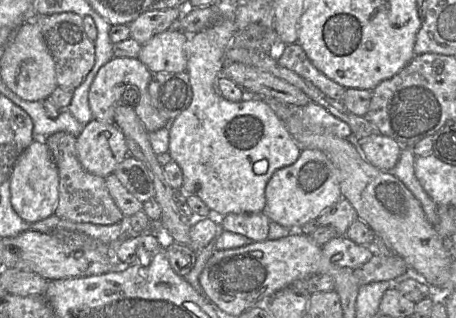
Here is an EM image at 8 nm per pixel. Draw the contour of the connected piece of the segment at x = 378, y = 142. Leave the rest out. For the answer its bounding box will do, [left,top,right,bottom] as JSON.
[356,132,403,171]

